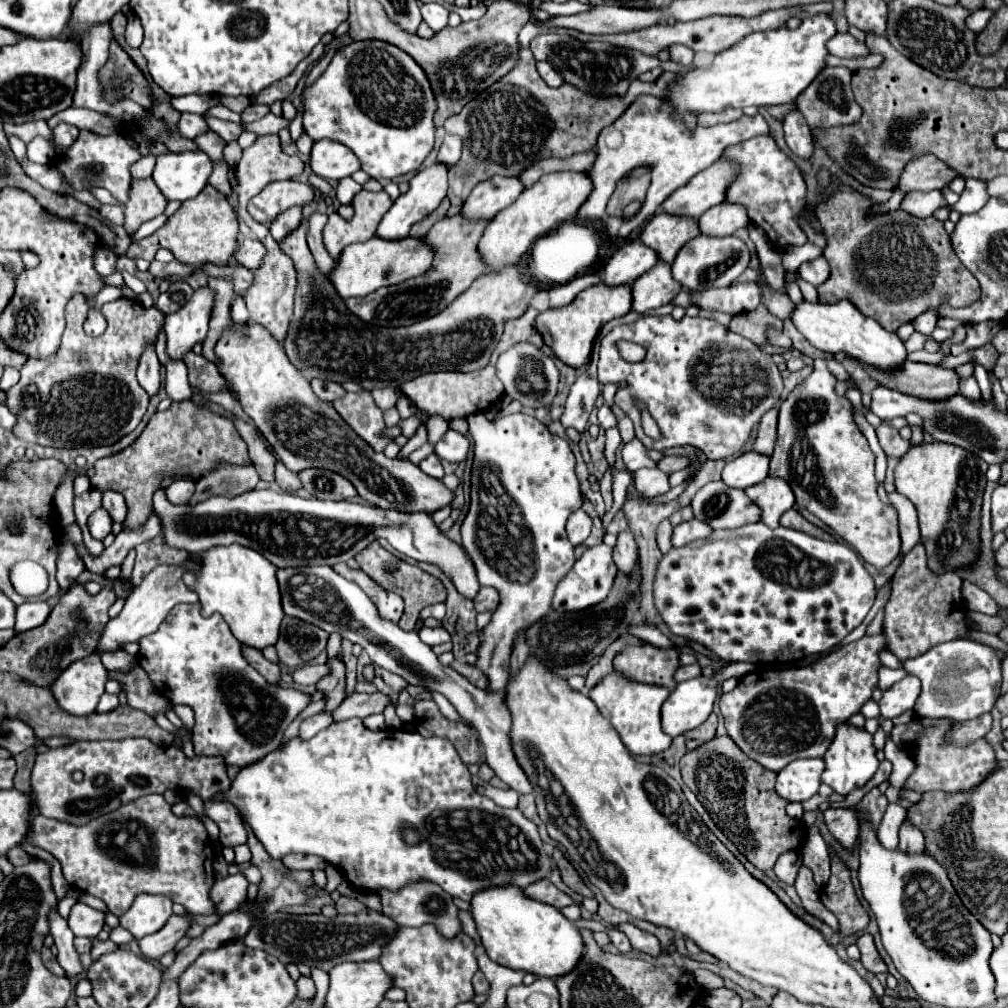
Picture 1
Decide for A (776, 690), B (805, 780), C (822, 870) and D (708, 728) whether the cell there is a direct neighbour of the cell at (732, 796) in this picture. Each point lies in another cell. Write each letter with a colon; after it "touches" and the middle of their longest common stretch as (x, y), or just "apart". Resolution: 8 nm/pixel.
A: touches (749, 756)
B: touches (775, 790)
C: touches (804, 839)
D: touches (709, 740)

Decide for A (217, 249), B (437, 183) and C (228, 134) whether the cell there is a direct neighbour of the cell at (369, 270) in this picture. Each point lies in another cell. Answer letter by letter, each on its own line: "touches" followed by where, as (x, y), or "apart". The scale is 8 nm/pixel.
A: apart
B: touches (391, 240)
C: apart

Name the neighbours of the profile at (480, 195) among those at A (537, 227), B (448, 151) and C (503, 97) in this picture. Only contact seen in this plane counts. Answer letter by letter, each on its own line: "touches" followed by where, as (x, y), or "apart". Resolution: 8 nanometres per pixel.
A: touches (508, 205)
B: apart
C: touches (489, 178)

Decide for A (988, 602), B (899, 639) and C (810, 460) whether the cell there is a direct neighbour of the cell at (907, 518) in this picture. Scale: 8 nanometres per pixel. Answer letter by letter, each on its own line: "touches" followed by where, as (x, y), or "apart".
A: apart
B: touches (912, 549)
C: touches (898, 527)

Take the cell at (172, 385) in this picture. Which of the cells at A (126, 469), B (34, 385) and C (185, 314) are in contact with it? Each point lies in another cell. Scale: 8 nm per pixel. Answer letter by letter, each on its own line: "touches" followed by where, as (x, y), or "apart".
A: touches (182, 400)
B: touches (158, 334)
C: touches (166, 347)

